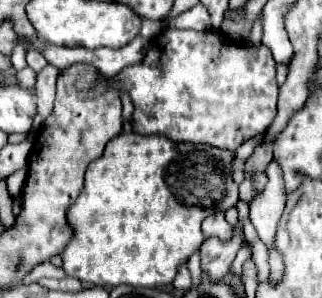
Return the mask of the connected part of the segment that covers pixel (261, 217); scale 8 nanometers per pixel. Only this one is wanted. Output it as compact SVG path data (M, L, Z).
M271 162L267 166L267 176L269 176L269 188L265 188L265 192L257 196L257 200L253 200L249 218L259 238L269 248L269 244L273 244L273 236L275 236L279 218L283 214L287 196L285 196L285 188L281 188L281 168L277 168L277 164Z

